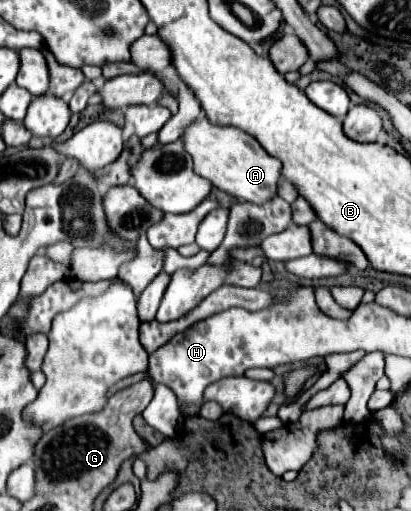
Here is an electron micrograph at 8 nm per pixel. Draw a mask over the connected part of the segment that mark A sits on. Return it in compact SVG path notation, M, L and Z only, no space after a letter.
M199 116L181 132L183 148L193 158L195 174L209 180L215 188L235 196L243 202L261 204L275 198L275 186L281 178L281 162L269 156L253 136L239 132L233 126L219 126L209 122L205 116Z

